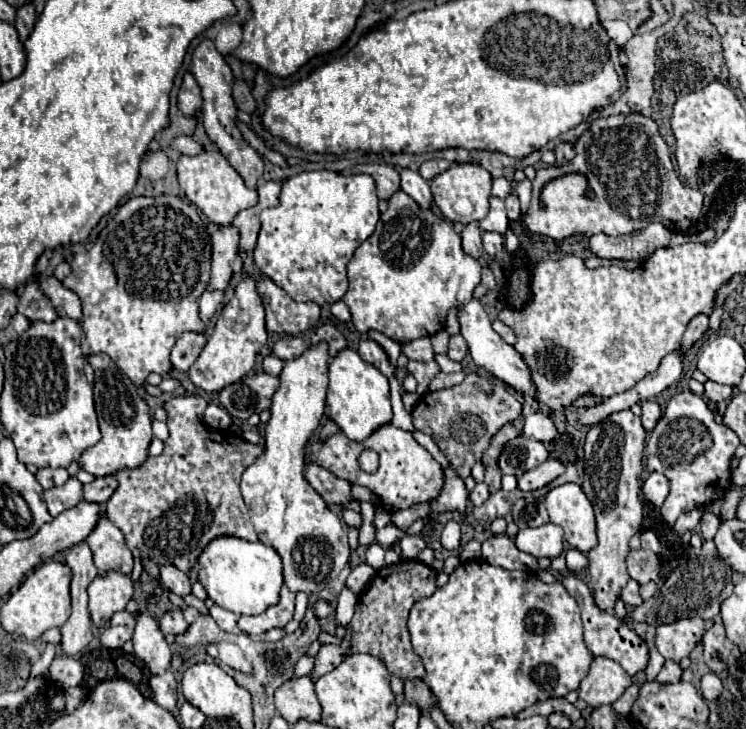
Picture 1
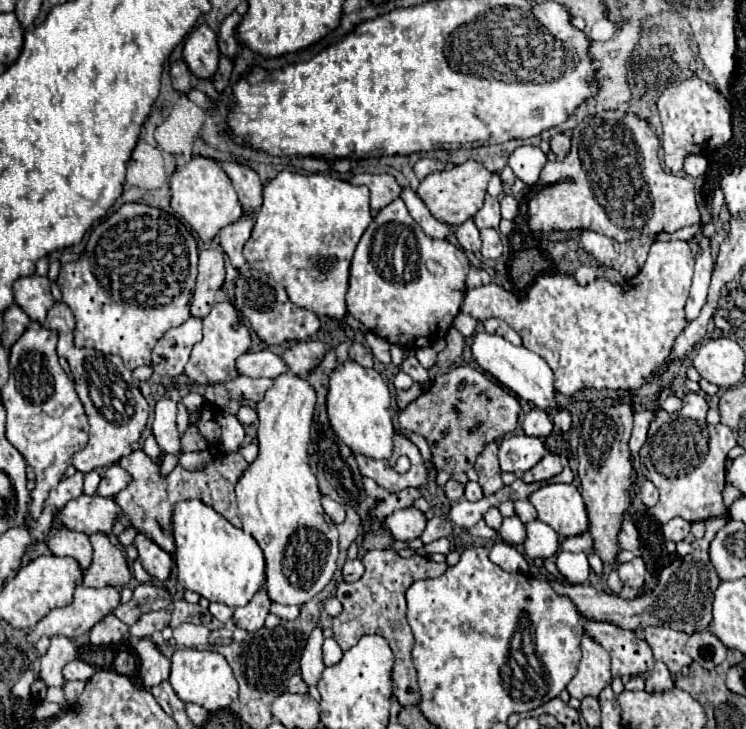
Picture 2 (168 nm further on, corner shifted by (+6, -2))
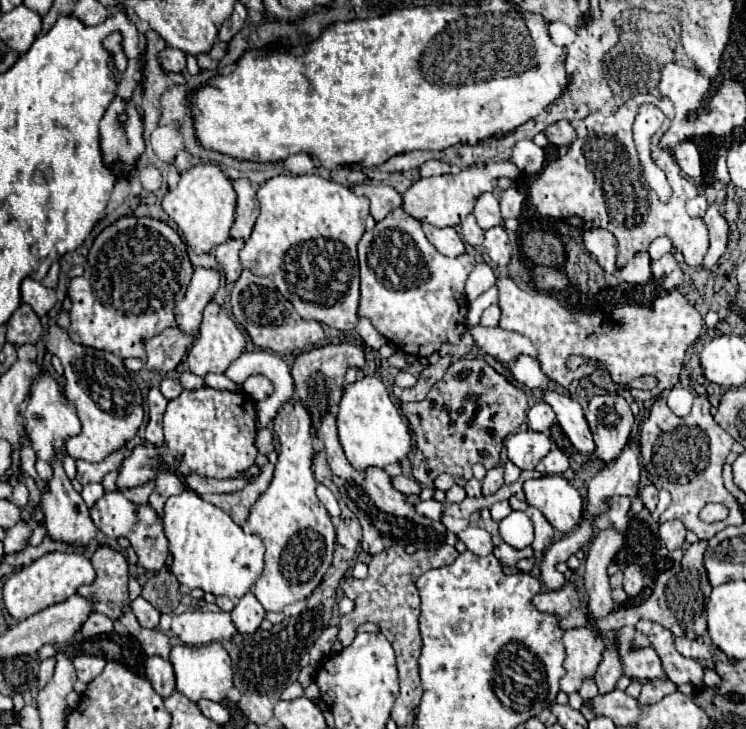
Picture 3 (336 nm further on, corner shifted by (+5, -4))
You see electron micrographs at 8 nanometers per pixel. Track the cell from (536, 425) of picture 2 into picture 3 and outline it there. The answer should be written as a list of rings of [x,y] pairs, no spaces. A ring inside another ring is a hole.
[[[535,403],[529,409],[529,427],[533,431],[549,431],[549,427],[555,423],[555,413],[547,403]]]

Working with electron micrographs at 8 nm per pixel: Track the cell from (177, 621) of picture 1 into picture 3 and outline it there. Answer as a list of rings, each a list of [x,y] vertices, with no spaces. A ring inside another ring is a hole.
[[[137,597],[135,601],[131,601],[131,611],[135,613],[141,627],[145,627],[145,629],[157,629],[159,627],[159,615],[161,613],[151,603],[147,603],[143,597]]]

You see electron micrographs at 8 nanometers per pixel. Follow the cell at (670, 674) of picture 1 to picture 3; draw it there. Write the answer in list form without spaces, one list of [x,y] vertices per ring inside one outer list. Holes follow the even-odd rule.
[[[651,679],[649,683],[643,685],[639,701],[641,703],[657,703],[661,701],[665,695],[673,693],[677,687],[669,681],[669,679]]]

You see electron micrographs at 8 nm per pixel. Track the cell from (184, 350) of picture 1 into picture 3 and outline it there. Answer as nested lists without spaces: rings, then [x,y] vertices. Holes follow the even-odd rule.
[[[179,327],[165,329],[161,335],[147,341],[149,359],[145,367],[159,375],[175,371],[183,363],[183,357],[189,353],[195,341],[197,341],[197,333],[191,333],[191,337],[187,337],[187,333],[183,333]]]

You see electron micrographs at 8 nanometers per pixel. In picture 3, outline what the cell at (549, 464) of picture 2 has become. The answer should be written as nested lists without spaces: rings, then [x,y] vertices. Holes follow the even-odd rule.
[[[555,447],[549,451],[549,455],[545,455],[539,465],[535,467],[535,471],[539,471],[541,475],[559,475],[569,467],[569,459]]]

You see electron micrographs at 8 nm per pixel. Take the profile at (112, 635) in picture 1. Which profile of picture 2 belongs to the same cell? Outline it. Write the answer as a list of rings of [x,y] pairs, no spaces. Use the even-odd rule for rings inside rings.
[[[108,613],[100,623],[90,629],[90,643],[92,645],[112,645],[122,641],[122,633],[128,631],[128,625],[120,621],[114,613]]]

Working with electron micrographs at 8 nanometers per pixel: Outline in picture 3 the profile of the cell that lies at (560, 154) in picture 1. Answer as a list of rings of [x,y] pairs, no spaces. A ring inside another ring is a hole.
[[[559,121],[559,123],[549,125],[549,127],[545,129],[545,137],[547,137],[553,145],[563,147],[563,145],[571,145],[571,143],[575,141],[577,133],[575,133],[575,129],[573,129],[567,121]]]

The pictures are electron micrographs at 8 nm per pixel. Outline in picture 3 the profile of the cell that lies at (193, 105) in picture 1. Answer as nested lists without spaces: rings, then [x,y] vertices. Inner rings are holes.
[[[165,47],[159,53],[159,61],[161,61],[161,67],[169,73],[183,73],[185,69],[185,53],[173,47]]]

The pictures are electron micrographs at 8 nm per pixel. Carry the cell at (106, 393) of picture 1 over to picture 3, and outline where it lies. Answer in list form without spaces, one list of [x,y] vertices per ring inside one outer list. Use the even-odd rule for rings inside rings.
[[[59,325],[49,329],[47,349],[57,355],[65,369],[65,395],[75,403],[77,415],[81,419],[81,435],[67,439],[65,451],[69,457],[83,461],[103,461],[107,455],[119,451],[129,439],[139,431],[145,411],[139,385],[133,381],[129,371],[123,365],[121,357],[115,357],[107,351],[97,351],[91,347],[77,345],[69,339],[67,331]]]

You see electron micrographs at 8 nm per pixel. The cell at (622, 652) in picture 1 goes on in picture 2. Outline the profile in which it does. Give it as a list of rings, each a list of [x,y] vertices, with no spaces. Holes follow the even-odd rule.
[[[586,621],[586,633],[594,635],[598,643],[612,657],[612,677],[636,677],[654,667],[654,655],[646,641],[638,639],[634,631],[614,627],[612,623]]]

